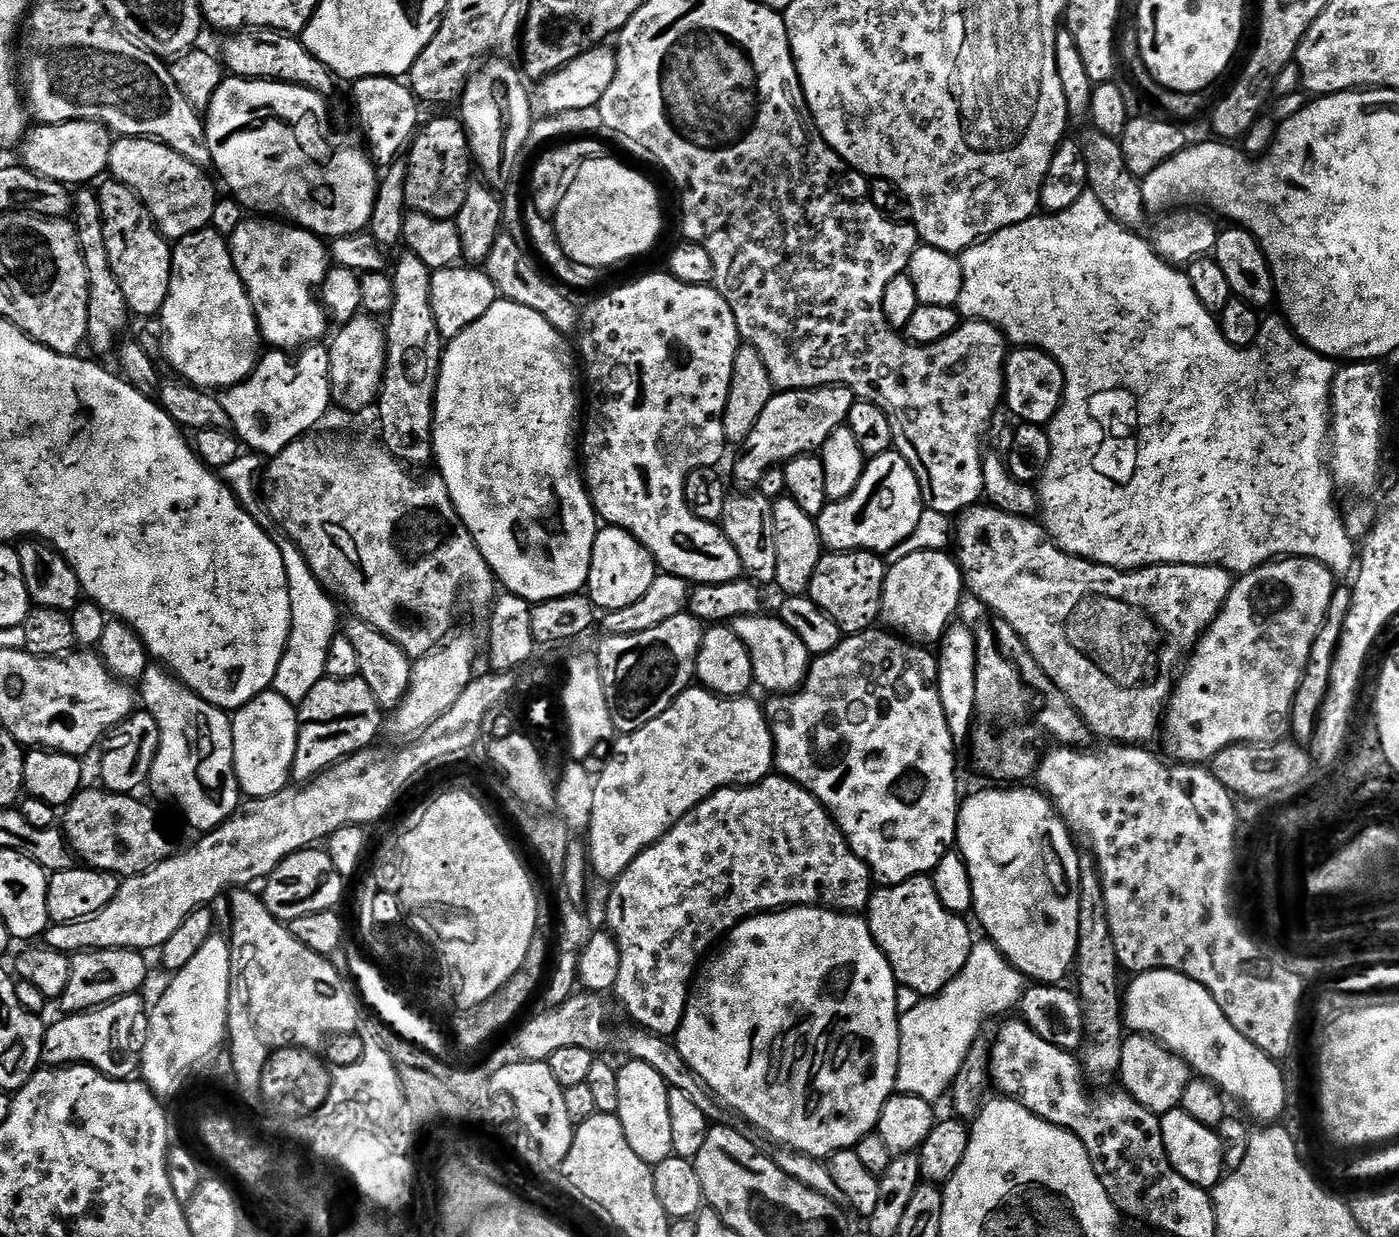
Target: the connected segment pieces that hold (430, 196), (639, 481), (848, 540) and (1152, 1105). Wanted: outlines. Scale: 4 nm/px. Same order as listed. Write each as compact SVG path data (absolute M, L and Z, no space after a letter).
M456 118L432 120L427 124L428 121L417 131L406 156L408 179L405 182L405 202L411 211L421 212L435 220L455 221L466 202L470 185L468 175L474 172L468 134L463 123Z
M664 270L652 272L649 276L640 276L637 280L630 281L629 284L620 284L617 288L610 289L605 296L598 297L588 309L585 307L582 312L583 331L578 336L580 339L578 356L582 361L583 375L584 372L588 375L589 388L589 392L588 388L586 392L588 425L585 428L583 425L582 428L582 444L584 440L582 475L586 481L588 494L592 498L592 506L596 510L597 517L605 525L628 529L634 538L640 540L651 552L661 573L669 577L681 576L693 585L731 584L741 579L742 576L738 550L734 550L723 527L719 523L708 524L705 520L699 520L688 507L688 499L684 497L684 487L688 484L689 474L697 472L700 468L716 468L719 460L724 456L724 446L726 447L724 417L734 374L735 356L739 354L742 347L742 328L740 332L739 326L741 327L733 305L726 302L724 295L715 286L690 285Z
M893 450L882 454L878 458L868 460L862 478L854 490L854 494L846 501L837 503L827 509L822 520L820 539L823 547L833 553L872 552L885 554L892 552L896 547L903 545L916 532L920 524L920 517L924 515L926 505L924 497L920 495L920 483L906 458Z
M1132 1034L1122 1046L1122 1062L1118 1073L1123 1091L1130 1093L1146 1110L1163 1114L1181 1107L1184 1091L1190 1081L1190 1069L1183 1056L1175 1056L1169 1048L1149 1036Z

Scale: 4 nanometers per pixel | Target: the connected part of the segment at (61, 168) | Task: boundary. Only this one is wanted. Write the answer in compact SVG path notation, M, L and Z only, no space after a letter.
M70 121L65 124L48 124L39 134L36 145L32 148L32 153L28 156L27 171L35 172L37 176L48 180L56 180L60 184L67 186L88 186L91 180L99 181L103 172L109 171L108 159L112 153L114 136L103 124L96 124L93 121Z

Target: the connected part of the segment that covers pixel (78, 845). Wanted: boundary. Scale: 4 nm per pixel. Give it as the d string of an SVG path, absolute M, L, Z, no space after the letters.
M81 791L63 813L62 831L73 853L79 859L81 856L89 869L110 872L117 878L129 878L149 872L168 859L168 840L160 833L155 814L142 801L136 800L140 798L99 791Z

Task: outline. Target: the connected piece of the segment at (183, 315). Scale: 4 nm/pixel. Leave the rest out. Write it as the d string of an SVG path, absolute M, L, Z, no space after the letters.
M205 230L183 242L175 245L172 253L172 289L166 302L164 303L164 311L162 313L162 321L164 320L164 332L168 335L168 342L163 345L162 352L168 360L172 363L173 368L180 376L185 376L189 385L195 386L200 390L217 390L216 388L222 388L221 390L229 390L235 388L236 385L245 383L249 378L248 375L257 371L258 361L262 356L262 341L260 338L260 327L256 321L256 315L254 314L254 306L250 302L248 297L248 291L246 286L242 282L242 278L238 274L236 264L232 261L232 249L229 241L225 237L221 236L219 232L215 230Z

